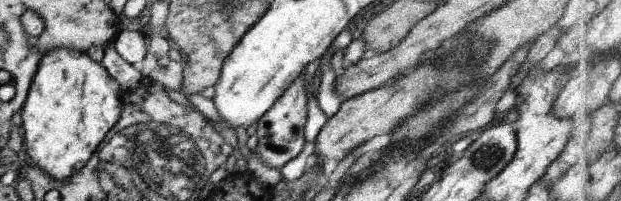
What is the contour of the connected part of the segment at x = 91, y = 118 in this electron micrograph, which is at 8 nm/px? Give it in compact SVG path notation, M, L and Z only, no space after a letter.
M53 47L52 50L45 51L44 55L41 55L40 62L37 65L37 70L31 79L26 99L20 108L21 114L21 125L20 133L22 137L22 147L24 147L24 152L27 156L37 165L46 175L57 180L67 179L74 172L79 172L81 167L87 162L87 159L96 151L97 144L105 138L106 132L119 120L121 107L123 103L123 90L121 90L119 83L107 74L107 71L101 63L95 62L89 55L85 52L79 52L78 50L73 50L67 47Z

